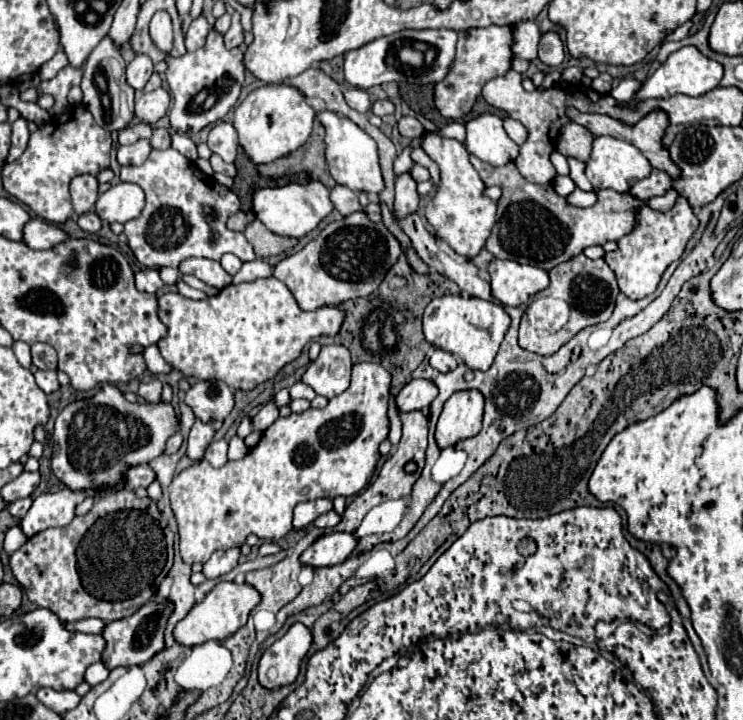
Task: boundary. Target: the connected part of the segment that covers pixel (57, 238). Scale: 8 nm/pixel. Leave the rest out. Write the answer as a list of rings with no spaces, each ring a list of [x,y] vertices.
[[[32,219],[24,227],[24,243],[32,249],[52,249],[54,245],[66,241],[68,237],[70,235],[56,223],[48,223],[44,219]]]

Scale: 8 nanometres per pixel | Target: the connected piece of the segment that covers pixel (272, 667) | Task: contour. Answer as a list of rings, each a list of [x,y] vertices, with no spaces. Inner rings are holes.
[[[296,623],[288,633],[274,641],[258,663],[258,683],[264,689],[278,689],[296,681],[300,671],[300,661],[308,653],[312,643],[312,633],[302,623]]]

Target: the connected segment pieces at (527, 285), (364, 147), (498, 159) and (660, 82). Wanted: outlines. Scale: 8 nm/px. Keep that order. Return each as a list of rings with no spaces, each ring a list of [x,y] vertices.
[[[492,259],[488,273],[492,277],[492,295],[502,305],[526,305],[534,293],[548,287],[548,273],[544,269],[508,259]]]
[[[332,111],[316,113],[316,117],[326,127],[326,161],[330,175],[336,183],[350,187],[352,191],[366,191],[370,195],[378,195],[384,189],[380,165],[378,165],[378,153],[376,153],[376,141],[366,135],[358,125],[354,125],[346,117],[338,117]]]
[[[480,115],[466,123],[466,149],[490,165],[506,165],[518,157],[518,145],[504,131],[498,115]]]
[[[682,47],[680,51],[674,51],[658,69],[652,77],[646,79],[644,87],[636,93],[634,99],[648,99],[648,97],[670,97],[674,93],[684,93],[684,95],[690,95],[690,97],[698,97],[698,95],[704,95],[708,93],[710,89],[718,87],[720,85],[720,79],[722,79],[722,73],[724,73],[724,67],[714,61],[714,59],[708,59],[706,55],[702,55],[698,49],[694,47]]]

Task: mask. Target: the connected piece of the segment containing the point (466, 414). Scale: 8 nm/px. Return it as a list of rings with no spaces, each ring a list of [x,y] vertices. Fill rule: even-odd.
[[[478,389],[454,393],[438,419],[436,425],[436,443],[440,449],[456,445],[466,437],[474,437],[482,427],[484,397]]]

